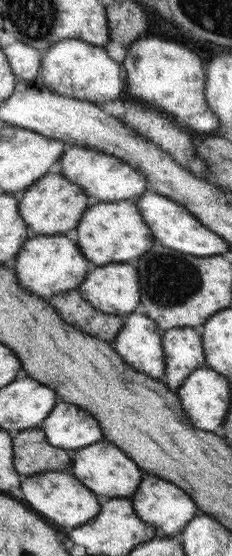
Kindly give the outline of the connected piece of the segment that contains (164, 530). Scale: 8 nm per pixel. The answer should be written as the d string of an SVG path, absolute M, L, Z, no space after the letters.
M145 476L141 480L141 486L135 494L130 497L135 506L137 516L147 525L155 527L158 535L164 537L179 537L188 524L195 518L195 512L199 507L188 494L179 490L175 484L169 484L167 480L161 480L157 476Z

